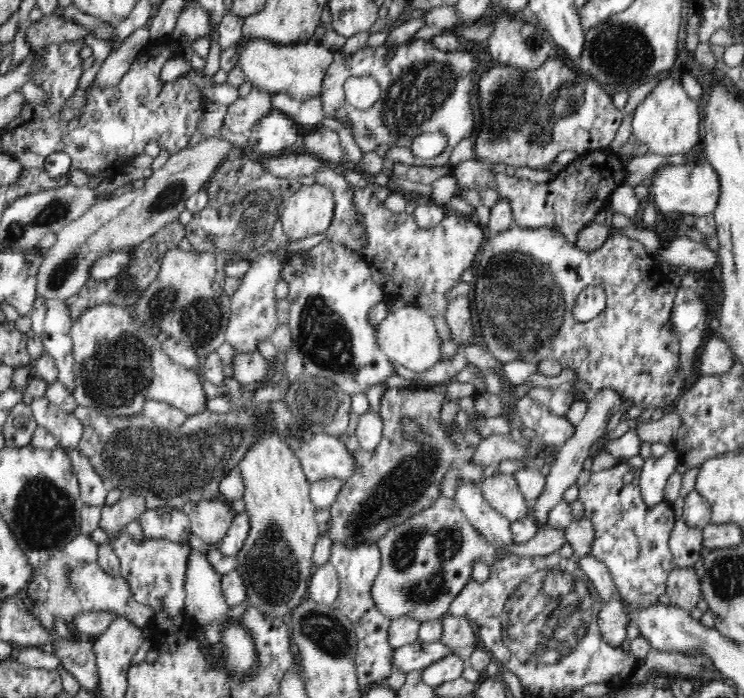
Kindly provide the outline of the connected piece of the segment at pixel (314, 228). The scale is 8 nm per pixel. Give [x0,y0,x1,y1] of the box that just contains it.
[281,182,334,241]

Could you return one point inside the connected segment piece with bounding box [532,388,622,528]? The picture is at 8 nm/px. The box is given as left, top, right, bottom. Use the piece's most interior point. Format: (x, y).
(569, 461)

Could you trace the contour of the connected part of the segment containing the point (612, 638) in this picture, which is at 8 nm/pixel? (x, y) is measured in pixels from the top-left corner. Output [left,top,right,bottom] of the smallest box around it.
[598,596,629,647]

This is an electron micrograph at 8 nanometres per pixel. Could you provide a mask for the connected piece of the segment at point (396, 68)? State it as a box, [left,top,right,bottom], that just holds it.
[320,39,480,171]

